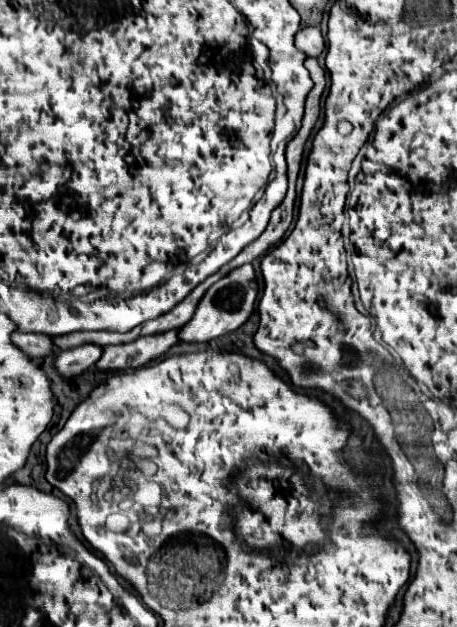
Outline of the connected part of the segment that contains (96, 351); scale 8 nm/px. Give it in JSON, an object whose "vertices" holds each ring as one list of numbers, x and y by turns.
{"vertices":[[84,344,72,350,62,350,54,360,54,368,60,376,72,378,72,376,86,372,90,366,94,366,100,354,102,354,102,348,94,344]]}

